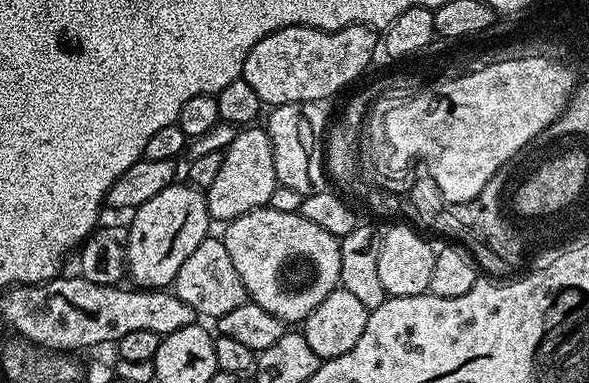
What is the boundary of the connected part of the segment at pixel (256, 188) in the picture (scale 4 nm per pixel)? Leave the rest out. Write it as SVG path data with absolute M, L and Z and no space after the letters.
M244 126L237 131L234 142L223 151L224 161L218 166L218 174L214 174L214 182L206 189L208 198L208 214L213 221L227 222L246 214L255 208L263 208L270 202L270 194L276 189L276 171L274 170L274 150L267 131L260 126Z

